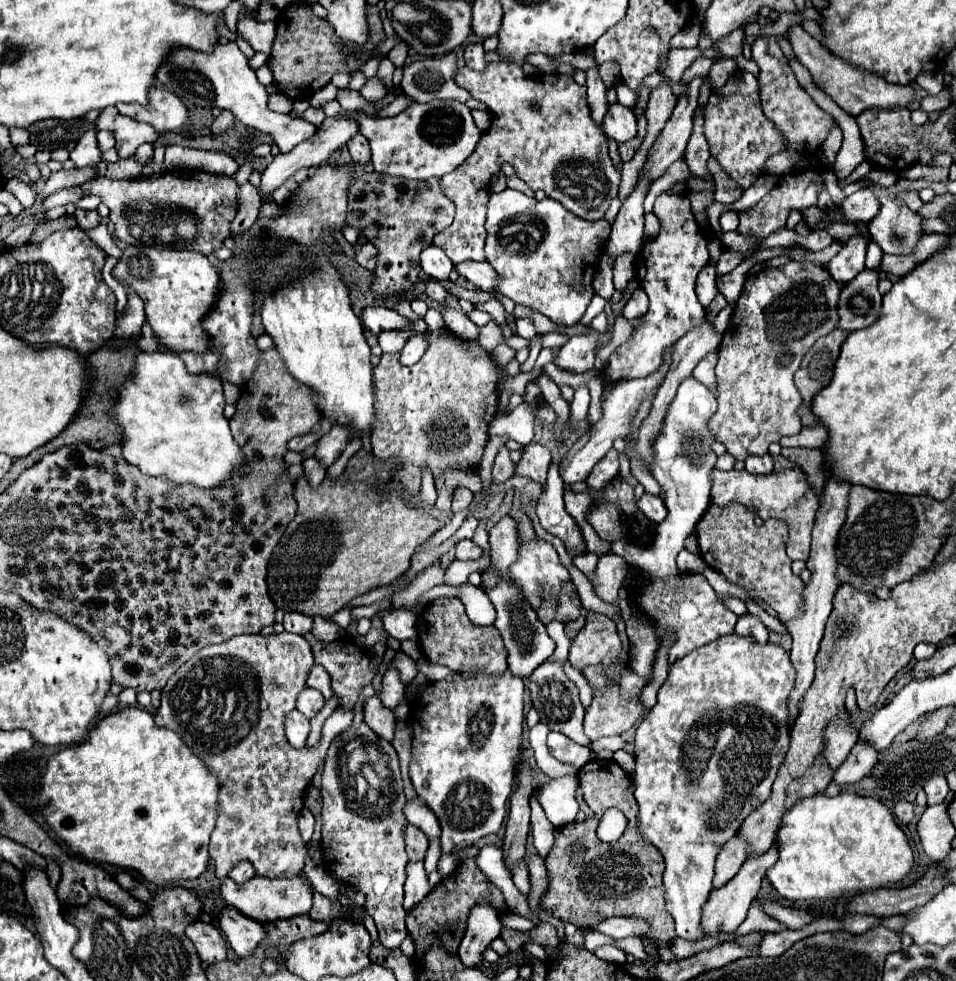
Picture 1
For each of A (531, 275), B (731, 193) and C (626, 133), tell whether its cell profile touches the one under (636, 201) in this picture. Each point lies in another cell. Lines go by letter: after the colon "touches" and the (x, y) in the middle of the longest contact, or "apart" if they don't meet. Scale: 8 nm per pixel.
A: touches (608, 237)
B: apart
C: apart

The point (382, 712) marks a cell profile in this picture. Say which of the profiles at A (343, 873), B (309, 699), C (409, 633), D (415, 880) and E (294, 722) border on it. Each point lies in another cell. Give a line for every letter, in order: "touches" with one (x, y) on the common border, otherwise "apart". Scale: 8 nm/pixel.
A: touches (375, 732)
B: apart
C: apart
D: apart
E: apart

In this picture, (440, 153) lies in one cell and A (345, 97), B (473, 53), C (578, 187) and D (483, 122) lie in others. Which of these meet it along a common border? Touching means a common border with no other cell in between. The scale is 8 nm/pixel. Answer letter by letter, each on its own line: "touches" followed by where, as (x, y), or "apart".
A: touches (354, 111)
B: apart
C: touches (464, 161)
D: touches (475, 122)

